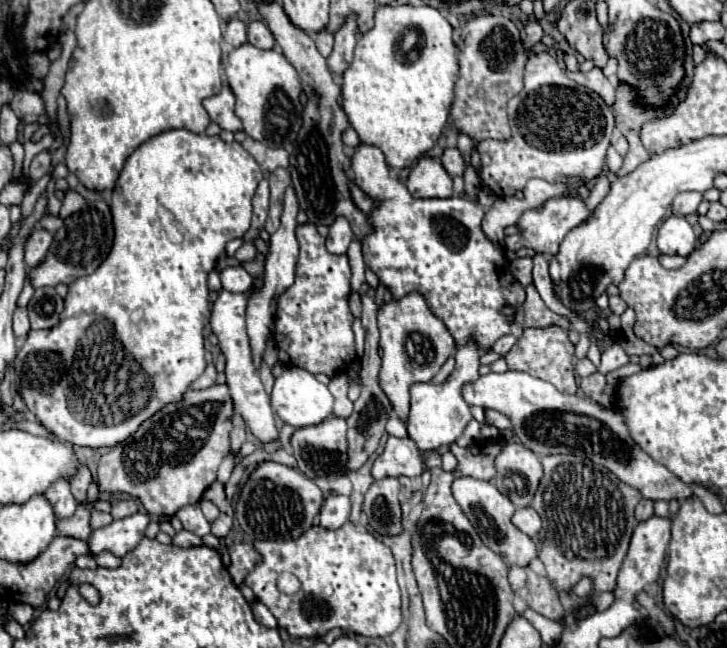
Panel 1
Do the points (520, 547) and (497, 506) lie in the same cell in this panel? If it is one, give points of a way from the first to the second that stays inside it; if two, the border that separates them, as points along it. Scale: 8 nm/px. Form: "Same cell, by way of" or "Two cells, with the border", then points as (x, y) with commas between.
Same cell, by way of (508, 526)

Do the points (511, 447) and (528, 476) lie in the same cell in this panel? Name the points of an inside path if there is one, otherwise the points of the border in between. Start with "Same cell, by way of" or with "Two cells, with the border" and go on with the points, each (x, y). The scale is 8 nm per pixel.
Same cell, by way of (519, 464)

